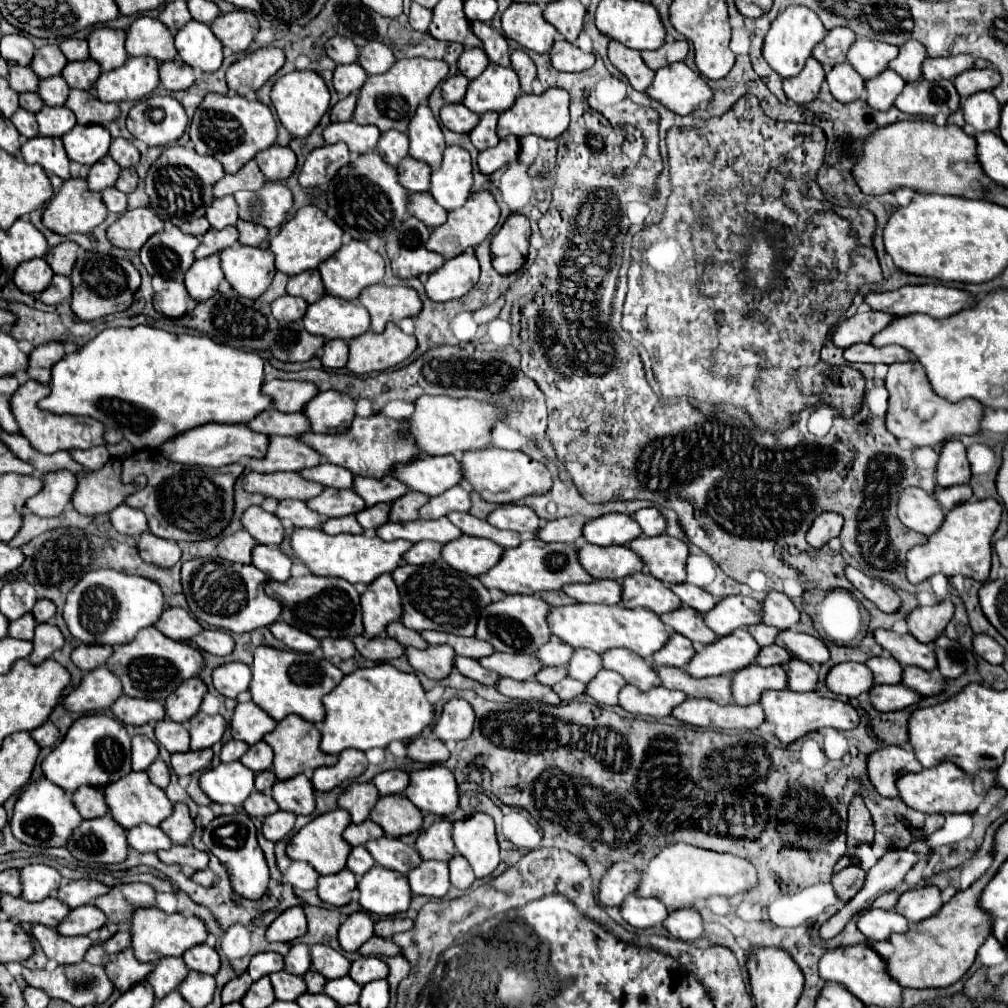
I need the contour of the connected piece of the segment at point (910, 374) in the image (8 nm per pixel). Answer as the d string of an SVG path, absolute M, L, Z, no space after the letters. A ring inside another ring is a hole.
M918 360L890 366L886 376L886 388L890 392L890 406L886 412L888 432L892 432L898 440L910 442L912 446L938 446L956 436L980 432L984 406L972 398L964 398L960 402L938 398L922 368L924 366L920 366Z

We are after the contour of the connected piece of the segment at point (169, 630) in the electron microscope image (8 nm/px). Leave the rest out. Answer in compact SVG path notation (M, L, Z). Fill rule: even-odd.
M166 608L156 622L156 628L178 642L190 642L202 630L200 622L194 620L184 608Z

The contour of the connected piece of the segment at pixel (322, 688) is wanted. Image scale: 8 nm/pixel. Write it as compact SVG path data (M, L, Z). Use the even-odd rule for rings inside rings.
M258 646L254 650L254 664L252 664L252 682L250 682L250 694L256 706L260 706L266 714L270 714L274 720L282 720L288 714L298 714L302 718L308 718L310 722L322 722L324 720L324 706L322 698L338 686L338 682L344 678L344 672L332 664L330 660L322 658L318 652L292 652L292 650L276 650L270 646Z

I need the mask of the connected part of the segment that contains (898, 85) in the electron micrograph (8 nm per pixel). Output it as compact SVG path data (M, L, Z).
M884 70L884 74L866 80L866 102L874 110L888 110L894 106L894 100L904 90L906 82L892 70Z

